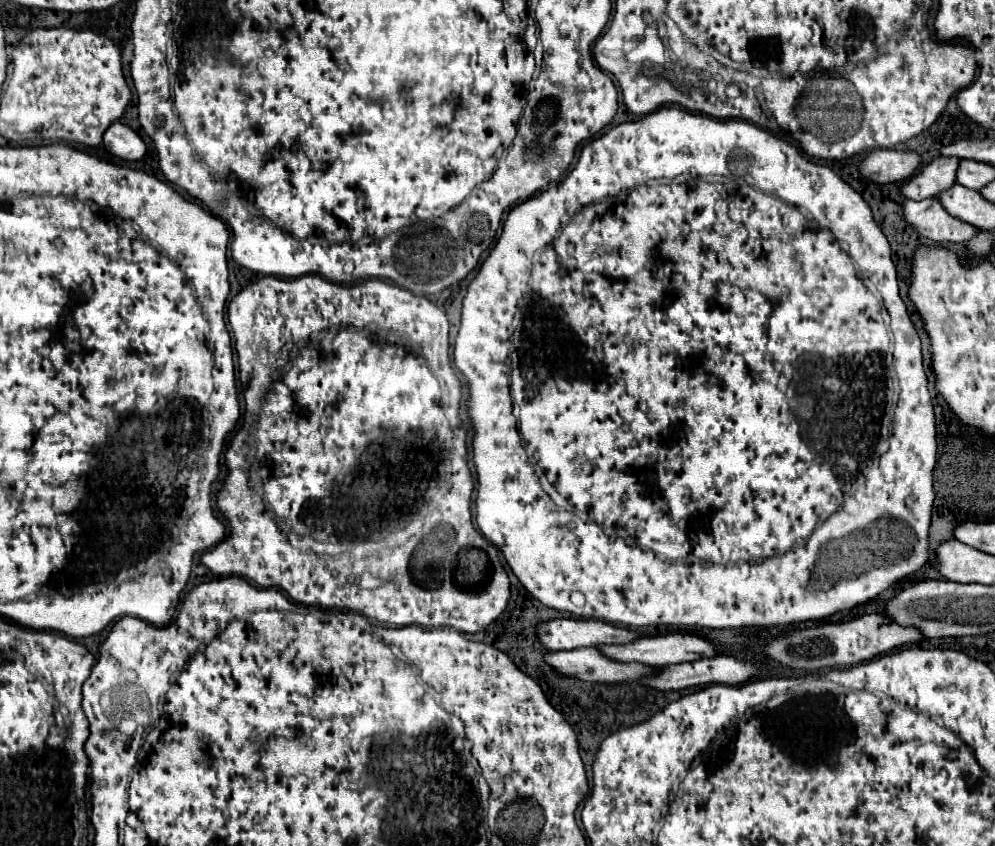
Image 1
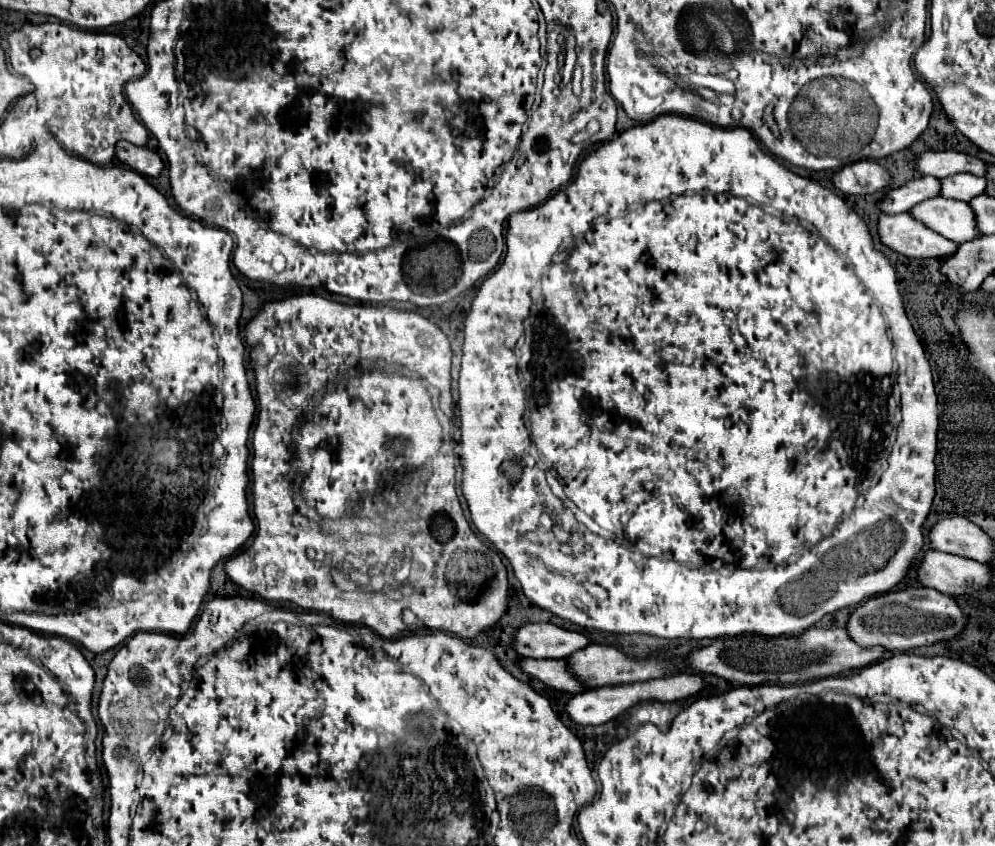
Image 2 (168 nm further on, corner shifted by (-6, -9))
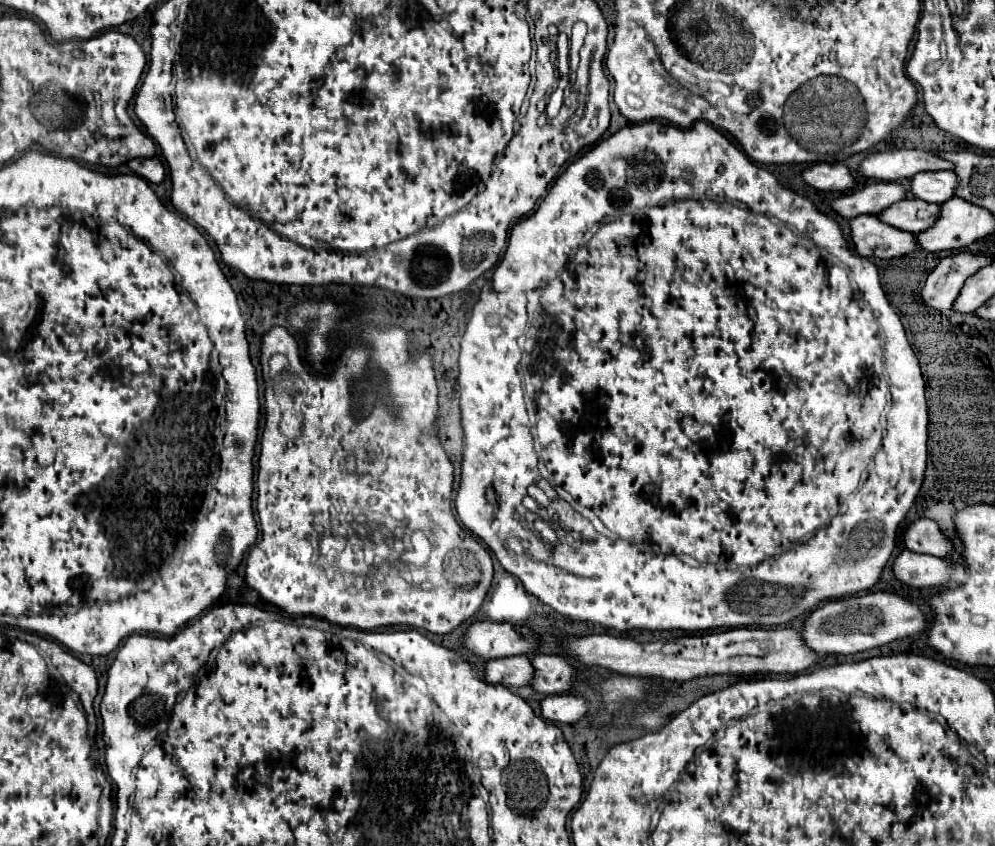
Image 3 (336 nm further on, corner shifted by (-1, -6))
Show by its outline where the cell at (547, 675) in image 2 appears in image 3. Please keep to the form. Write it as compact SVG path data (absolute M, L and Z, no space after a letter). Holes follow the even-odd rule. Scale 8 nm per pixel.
M525 655L517 657L503 657L503 659L489 659L485 663L485 681L501 683L501 685L531 685L535 677L535 669L531 659Z

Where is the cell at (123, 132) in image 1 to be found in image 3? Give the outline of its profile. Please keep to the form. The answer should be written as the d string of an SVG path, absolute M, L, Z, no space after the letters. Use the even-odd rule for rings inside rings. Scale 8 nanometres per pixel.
M147 157L129 159L129 161L127 161L127 167L129 167L133 173L141 175L143 179L147 179L147 181L151 181L151 183L161 183L163 177L165 177L165 169L163 169L161 161L155 159L155 157L149 157L149 159L147 159Z

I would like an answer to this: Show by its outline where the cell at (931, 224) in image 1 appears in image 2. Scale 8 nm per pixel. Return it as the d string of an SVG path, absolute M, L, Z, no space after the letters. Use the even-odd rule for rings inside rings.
M880 214L878 236L890 250L908 258L944 258L956 252L958 244L938 236L910 214Z

